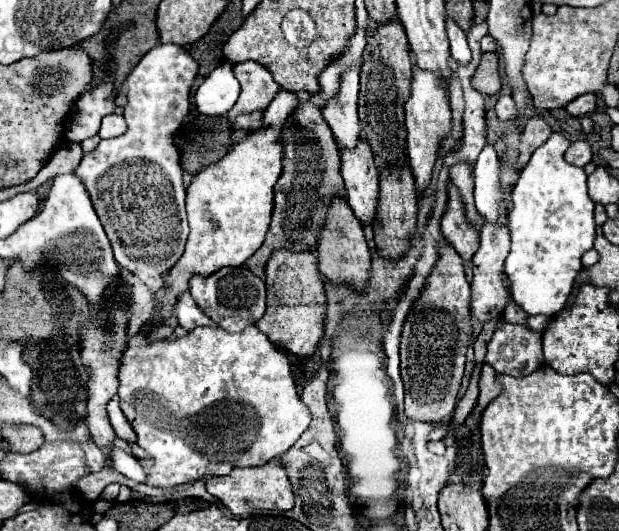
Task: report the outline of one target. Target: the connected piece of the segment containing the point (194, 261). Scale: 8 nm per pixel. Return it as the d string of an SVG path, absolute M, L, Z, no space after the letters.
M281 90L263 112L263 128L259 128L259 132L253 132L239 144L233 144L225 158L193 176L191 184L187 186L187 216L191 234L187 238L183 256L179 258L175 268L165 274L163 288L155 292L155 316L151 318L151 324L163 320L163 310L159 310L163 308L163 302L175 300L175 292L171 292L171 288L187 292L189 278L193 274L211 276L223 266L239 268L255 250L259 250L271 222L273 186L279 180L283 168L283 146L279 144L279 128L287 122L287 116L291 116L297 106L299 98L291 92Z

